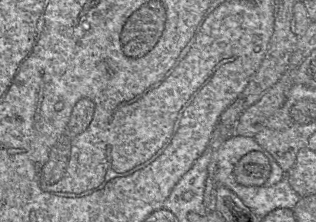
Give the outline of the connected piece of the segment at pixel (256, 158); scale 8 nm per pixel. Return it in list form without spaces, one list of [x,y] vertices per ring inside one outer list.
[[[260,151],[242,156],[234,168],[236,181],[244,186],[263,186],[270,174],[268,158]]]

